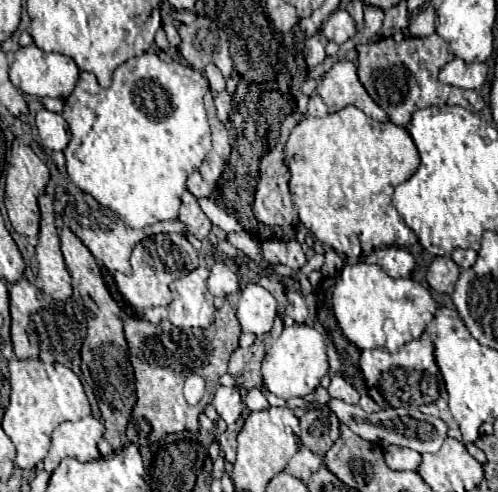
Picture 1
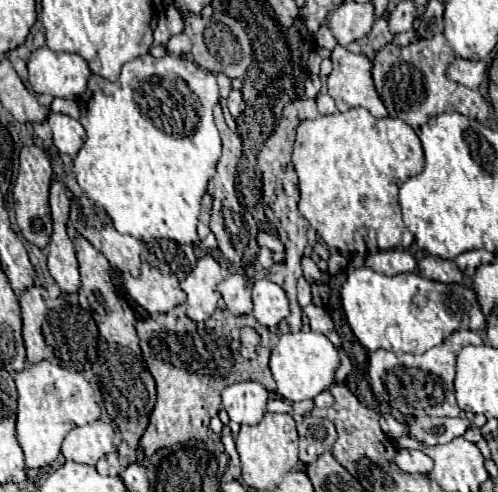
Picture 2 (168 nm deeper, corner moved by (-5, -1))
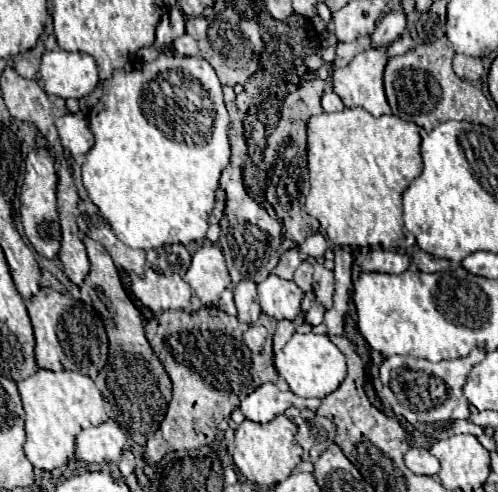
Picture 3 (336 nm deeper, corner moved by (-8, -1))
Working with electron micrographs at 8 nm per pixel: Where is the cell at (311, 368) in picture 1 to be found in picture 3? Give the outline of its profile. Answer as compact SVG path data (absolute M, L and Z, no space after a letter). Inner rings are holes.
M294 333L292 339L276 353L274 365L278 373L286 379L292 393L298 397L318 397L324 399L340 387L346 377L346 361L340 349L328 339L328 335L314 333Z

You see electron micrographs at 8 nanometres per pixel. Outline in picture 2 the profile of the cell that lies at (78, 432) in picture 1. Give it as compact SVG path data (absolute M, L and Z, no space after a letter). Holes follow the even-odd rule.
M103 421L87 423L67 433L61 453L65 459L85 465L95 465L103 455L115 449L113 439L115 439L115 431L109 423Z

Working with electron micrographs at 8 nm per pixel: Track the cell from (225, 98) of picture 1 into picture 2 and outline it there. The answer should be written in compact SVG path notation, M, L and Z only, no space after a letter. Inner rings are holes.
M231 89L229 97L227 97L227 109L229 109L229 113L231 113L233 117L238 117L243 112L244 107L241 91Z

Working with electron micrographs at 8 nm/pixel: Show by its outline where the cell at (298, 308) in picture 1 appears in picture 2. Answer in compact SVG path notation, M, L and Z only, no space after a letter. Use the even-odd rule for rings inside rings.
M301 277L299 283L297 283L297 299L299 299L301 309L311 303L311 289L309 289L309 283L307 283L303 277Z

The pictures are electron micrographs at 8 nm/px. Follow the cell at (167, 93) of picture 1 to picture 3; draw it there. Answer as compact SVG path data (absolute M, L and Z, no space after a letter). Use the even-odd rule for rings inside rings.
M160 55L152 63L130 61L102 83L102 97L90 111L96 143L86 153L82 181L92 203L124 245L148 251L160 245L188 245L206 239L218 179L230 161L228 125L230 117L222 101L220 81L214 67L202 57Z

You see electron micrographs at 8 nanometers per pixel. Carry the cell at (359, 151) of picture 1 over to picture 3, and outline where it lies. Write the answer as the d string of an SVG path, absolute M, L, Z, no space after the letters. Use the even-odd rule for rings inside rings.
M362 107L320 113L308 121L308 215L316 217L328 241L351 247L356 261L373 248L409 248L416 244L402 221L402 193L422 173L418 125L396 115L374 117Z

